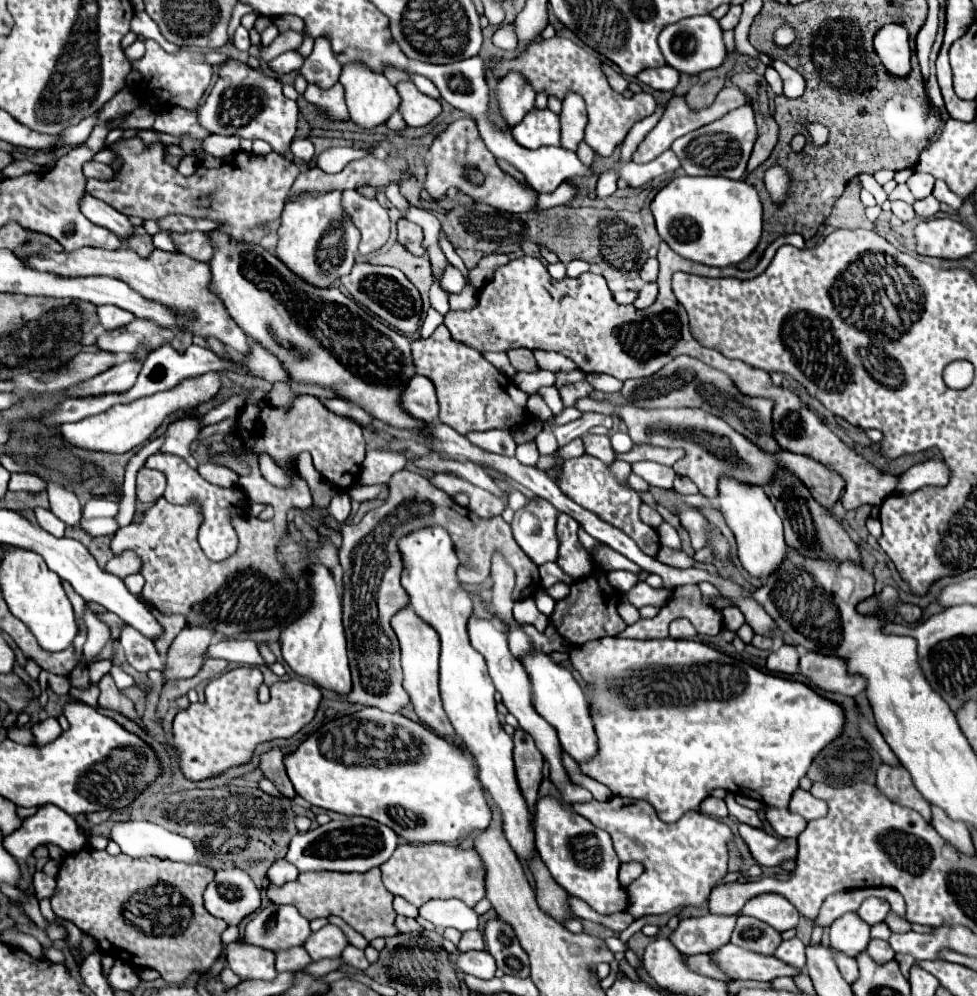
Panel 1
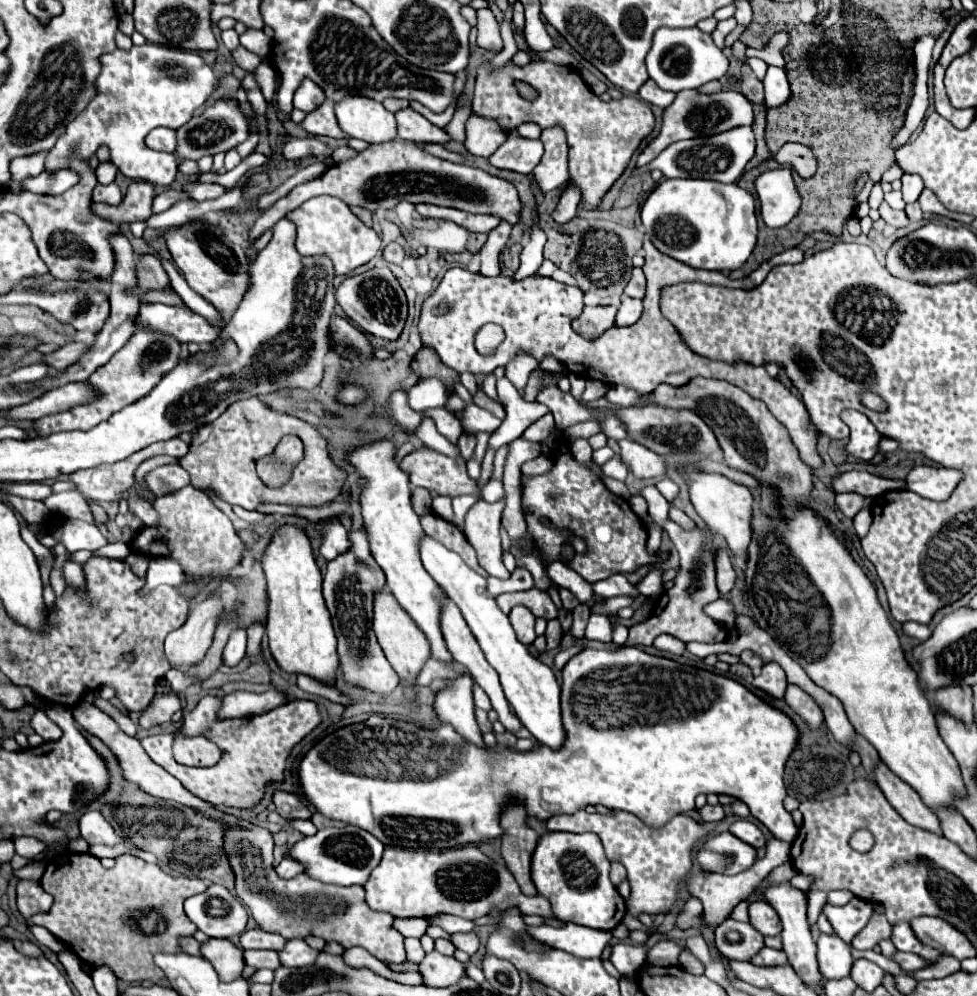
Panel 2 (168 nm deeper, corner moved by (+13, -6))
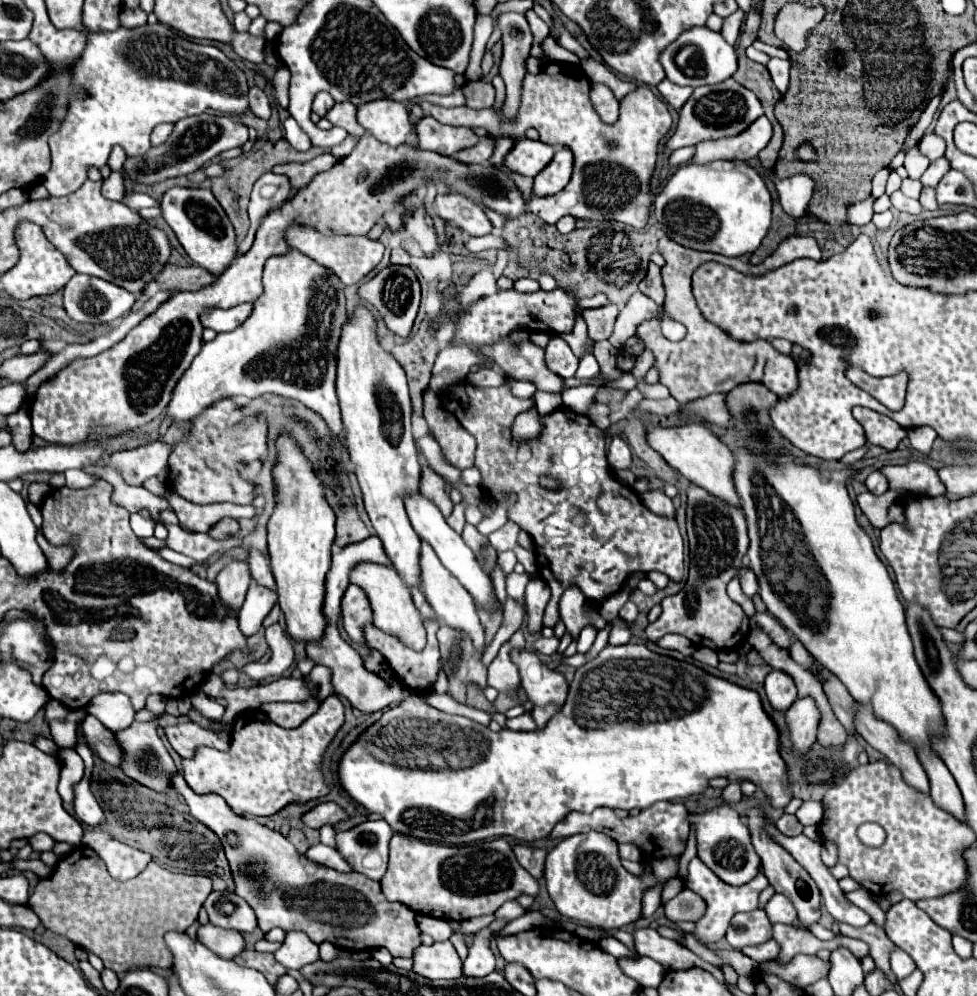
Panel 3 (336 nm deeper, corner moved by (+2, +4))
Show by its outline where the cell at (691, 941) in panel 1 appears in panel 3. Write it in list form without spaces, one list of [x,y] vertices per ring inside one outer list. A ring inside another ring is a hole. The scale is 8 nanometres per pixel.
[[[650,927],[632,931],[632,937],[634,937],[634,949],[638,951],[638,955],[658,961],[664,969],[674,969],[674,971],[684,969],[686,947],[682,947],[674,939],[664,939],[658,935],[656,929],[650,929]]]

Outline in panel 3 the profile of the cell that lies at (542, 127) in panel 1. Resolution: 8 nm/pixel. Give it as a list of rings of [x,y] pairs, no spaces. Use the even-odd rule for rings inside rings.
[[[518,139],[512,153],[508,153],[506,167],[510,171],[516,171],[526,177],[536,177],[554,157],[556,149],[542,141],[530,141],[530,139]]]

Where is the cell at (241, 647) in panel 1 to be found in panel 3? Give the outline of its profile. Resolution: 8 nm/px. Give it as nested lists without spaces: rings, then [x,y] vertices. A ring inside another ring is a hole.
[[[252,583],[246,595],[246,601],[242,605],[242,609],[238,611],[238,621],[240,621],[240,631],[250,637],[254,635],[260,627],[264,617],[272,611],[272,607],[278,603],[278,595],[276,591],[270,591],[262,585]]]

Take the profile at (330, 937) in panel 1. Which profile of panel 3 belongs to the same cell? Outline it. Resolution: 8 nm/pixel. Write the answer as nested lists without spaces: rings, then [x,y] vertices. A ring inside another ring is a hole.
[[[288,933],[288,939],[274,953],[274,959],[286,969],[302,969],[308,963],[318,961],[318,947],[304,933]]]

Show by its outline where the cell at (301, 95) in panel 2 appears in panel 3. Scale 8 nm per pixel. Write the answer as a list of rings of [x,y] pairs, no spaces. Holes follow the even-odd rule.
[[[318,93],[316,99],[314,99],[314,105],[312,105],[312,111],[318,113],[320,117],[324,117],[328,113],[328,109],[332,109],[334,101],[332,97],[328,97],[328,93]]]

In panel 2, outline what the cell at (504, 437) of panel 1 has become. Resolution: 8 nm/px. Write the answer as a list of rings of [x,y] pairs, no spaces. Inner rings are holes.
[[[497,379],[497,395],[505,407],[505,419],[501,423],[501,431],[495,431],[487,443],[487,449],[499,449],[505,443],[515,441],[517,437],[521,437],[521,433],[539,417],[543,417],[545,413],[549,413],[549,409],[545,405],[541,405],[539,401],[525,401],[517,389],[509,383],[509,379]]]

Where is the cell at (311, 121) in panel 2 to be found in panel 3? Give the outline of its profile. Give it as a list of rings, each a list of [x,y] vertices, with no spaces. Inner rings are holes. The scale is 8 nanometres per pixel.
[[[344,101],[344,103],[336,103],[328,115],[326,115],[328,121],[332,121],[332,125],[336,127],[342,127],[346,129],[350,135],[354,137],[362,137],[366,131],[362,129],[362,125],[356,121],[356,105]]]

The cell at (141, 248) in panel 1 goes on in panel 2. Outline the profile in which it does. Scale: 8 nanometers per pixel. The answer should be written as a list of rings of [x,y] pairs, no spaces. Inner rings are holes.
[[[137,255],[137,283],[141,289],[163,289],[169,285],[169,277],[155,255]]]

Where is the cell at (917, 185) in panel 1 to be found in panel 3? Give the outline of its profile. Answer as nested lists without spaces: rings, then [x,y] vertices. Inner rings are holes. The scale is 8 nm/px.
[[[940,157],[936,161],[930,163],[930,167],[926,169],[926,173],[922,175],[922,185],[924,187],[936,187],[940,183],[940,179],[950,171],[950,163],[946,157]]]

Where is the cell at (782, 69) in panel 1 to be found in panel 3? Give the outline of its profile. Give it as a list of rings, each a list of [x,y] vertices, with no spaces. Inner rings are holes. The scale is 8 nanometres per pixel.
[[[770,59],[766,63],[766,69],[776,85],[776,89],[780,93],[784,93],[788,89],[788,79],[790,79],[790,61],[782,61],[782,59]]]

